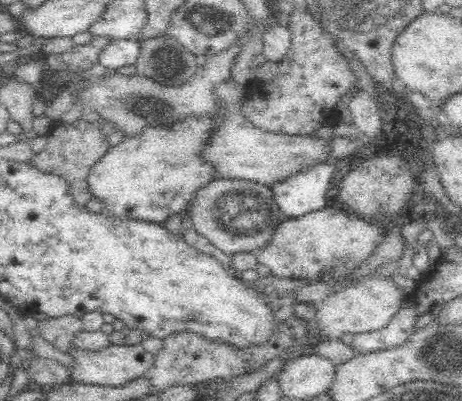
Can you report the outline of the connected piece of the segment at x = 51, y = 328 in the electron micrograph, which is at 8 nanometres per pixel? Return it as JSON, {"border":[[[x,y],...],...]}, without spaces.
{"border":[[[67,315],[44,320],[38,325],[42,339],[51,343],[61,353],[70,353],[74,348],[76,334],[83,331],[80,318]]]}

